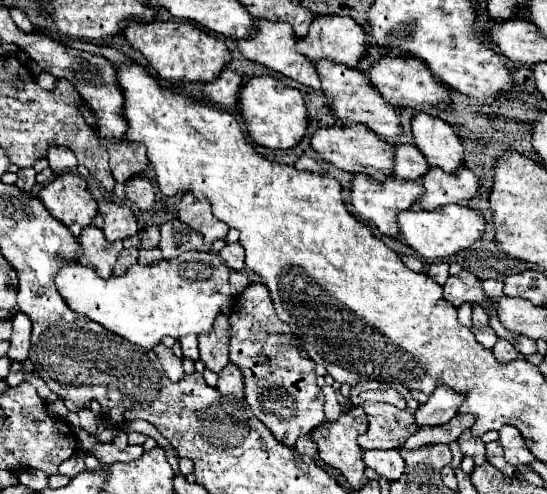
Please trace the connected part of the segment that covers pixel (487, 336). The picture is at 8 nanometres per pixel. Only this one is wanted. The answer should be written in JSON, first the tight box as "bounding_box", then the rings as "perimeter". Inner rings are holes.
{"bounding_box":[473,327,497,349],"perimeter":[[[483,327],[483,329],[473,329],[473,335],[475,339],[479,341],[479,345],[483,345],[485,349],[493,349],[495,341],[497,341],[497,335],[491,327]]]}

